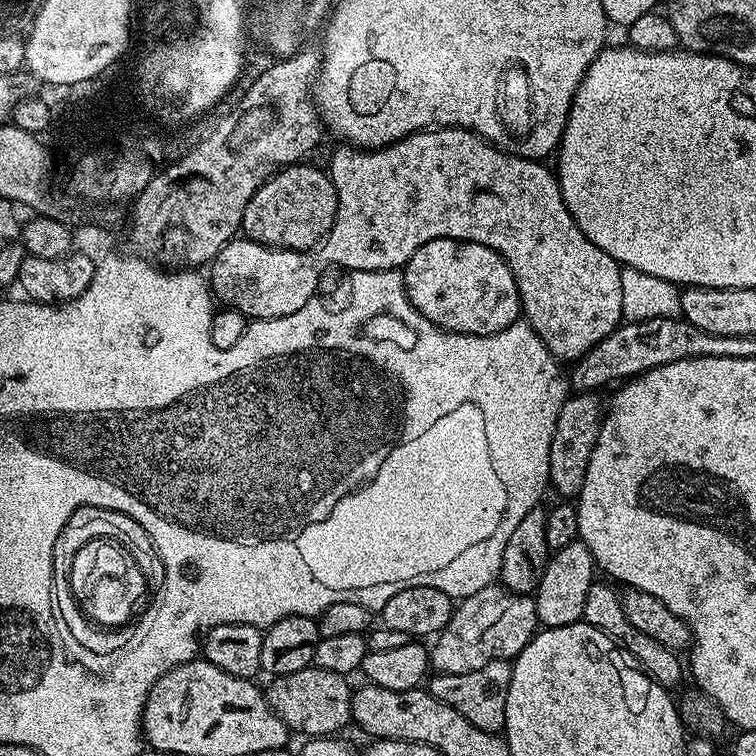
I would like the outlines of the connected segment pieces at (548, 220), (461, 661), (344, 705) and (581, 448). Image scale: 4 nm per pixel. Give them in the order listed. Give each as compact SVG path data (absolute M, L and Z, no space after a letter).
M430 128L422 132L415 132L406 138L402 138L393 144L387 144L384 148L361 150L351 146L340 146L340 149L332 156L332 168L330 175L332 185L336 191L336 217L334 226L330 229L322 243L315 249L307 252L295 252L289 248L267 248L247 238L233 238L224 245L222 250L210 262L212 276L210 275L210 291L221 305L235 308L246 318L252 320L269 320L270 318L282 318L286 314L294 314L294 310L302 310L306 302L310 302L317 295L316 287L320 284L320 271L333 264L336 268L348 268L349 273L354 272L377 272L378 270L403 269L408 259L414 254L414 250L421 248L426 242L434 242L442 238L451 240L467 240L470 244L490 246L510 266L510 274L514 274L518 294L520 295L520 310L523 319L542 338L549 353L561 362L575 362L581 356L587 354L602 338L606 338L613 330L620 327L623 317L622 306L622 266L606 250L598 250L582 230L578 230L578 222L570 214L566 202L562 198L560 182L556 179L556 173L547 163L538 160L527 160L521 156L515 156L509 152L501 152L493 144L468 132L465 128Z
M499 583L491 584L478 590L478 594L463 597L453 607L450 622L446 622L444 629L435 637L436 645L431 645L430 664L437 673L470 674L470 670L482 670L482 666L486 666L486 662L495 660L511 662L532 641L532 637L536 635L537 631L535 599L523 592L512 592Z
M309 666L297 673L275 677L271 682L273 684L266 688L268 705L293 733L301 732L304 738L331 736L339 733L339 728L349 727L354 688L348 685L349 681L345 677Z
M582 392L569 395L564 401L562 410L558 410L558 422L550 438L550 466L548 482L551 491L556 491L560 498L579 497L582 482L586 482L586 466L590 466L590 454L598 442L600 421L602 419L602 400L599 395Z

